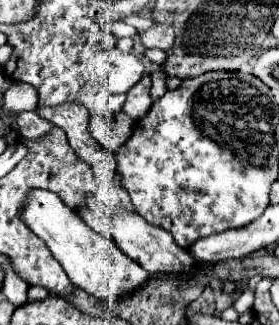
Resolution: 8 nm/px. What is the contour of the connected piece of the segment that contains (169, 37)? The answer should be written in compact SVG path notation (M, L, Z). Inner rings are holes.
M153 24L149 30L143 30L137 34L139 42L145 48L159 48L159 50L167 50L171 48L173 40L175 40L175 32L171 26L165 24Z

